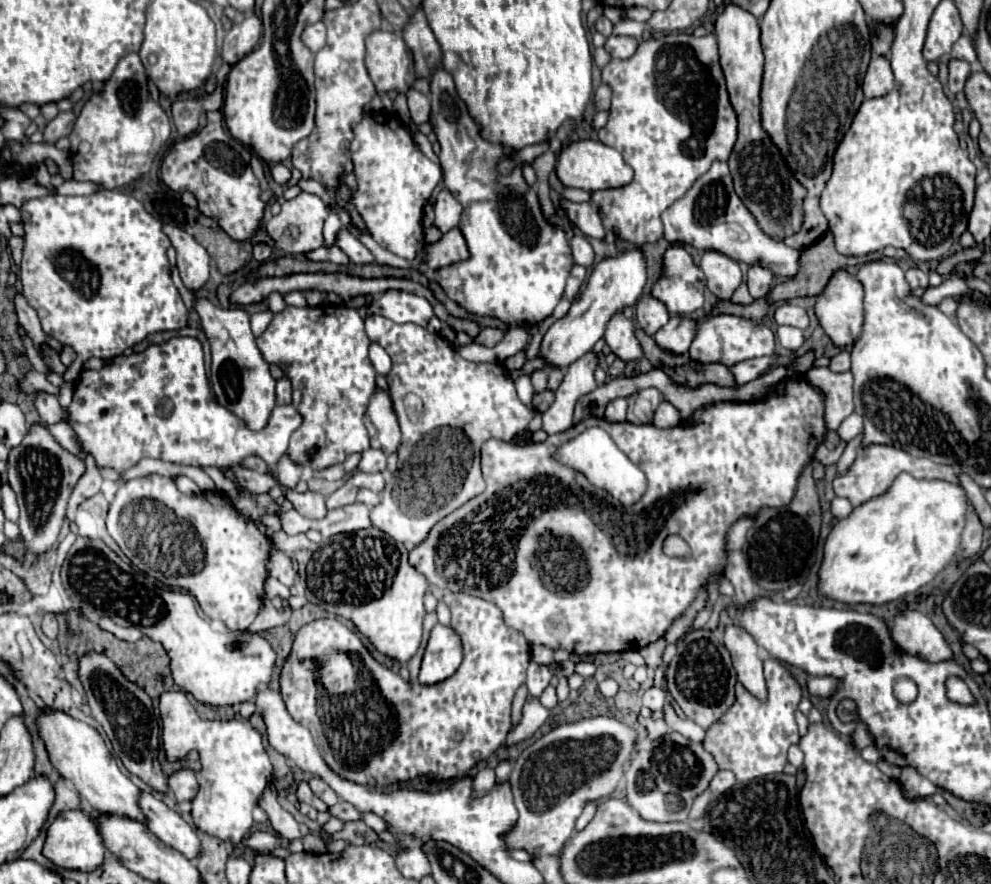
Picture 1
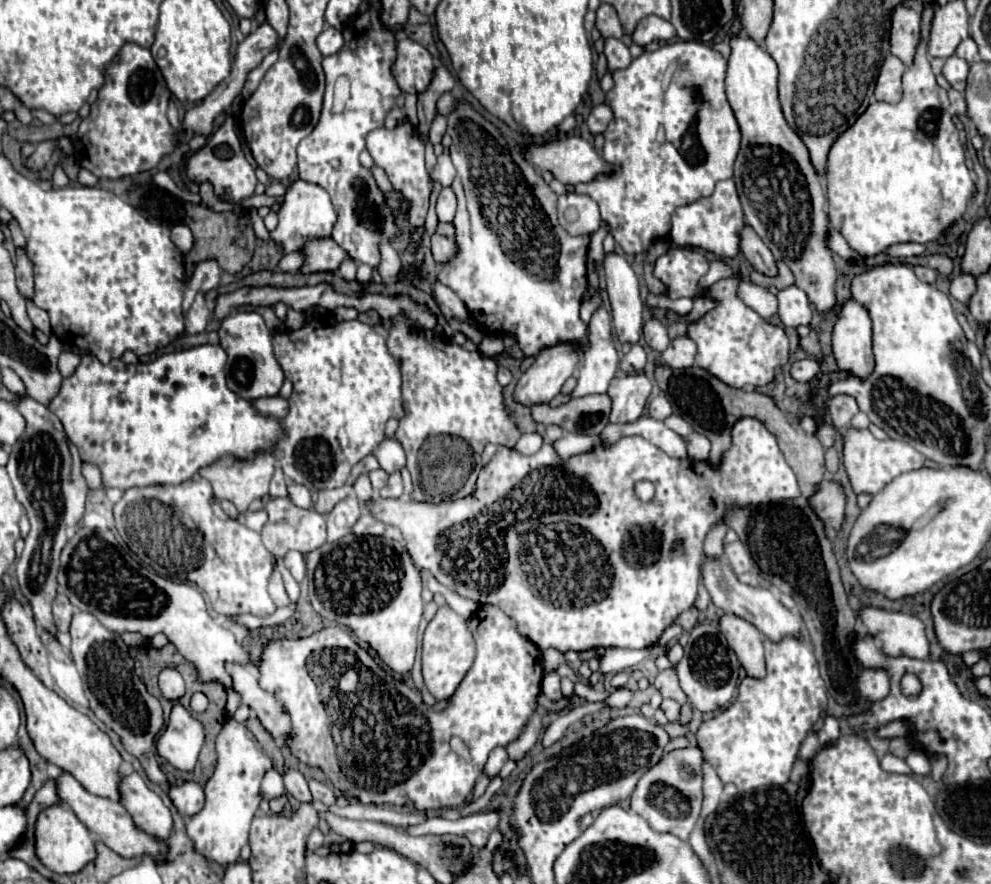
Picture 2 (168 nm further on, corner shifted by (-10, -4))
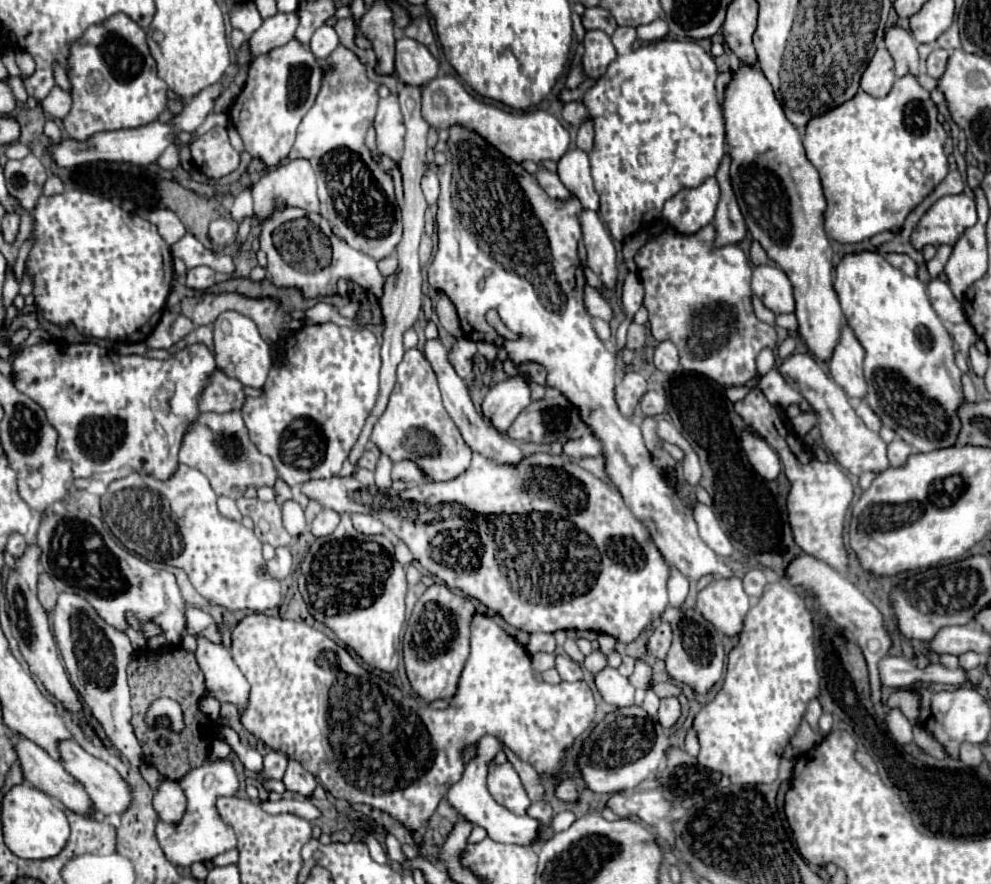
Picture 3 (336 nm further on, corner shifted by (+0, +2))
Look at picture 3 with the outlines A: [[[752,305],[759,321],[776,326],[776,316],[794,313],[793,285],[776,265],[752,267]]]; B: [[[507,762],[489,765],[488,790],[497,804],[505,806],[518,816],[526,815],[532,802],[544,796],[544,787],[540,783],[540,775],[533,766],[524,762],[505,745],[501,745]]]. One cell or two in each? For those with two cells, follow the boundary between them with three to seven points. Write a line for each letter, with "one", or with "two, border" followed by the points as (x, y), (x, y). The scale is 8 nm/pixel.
A: two, border (752, 295), (755, 294), (775, 317)
B: two, border (508, 760), (524, 787), (526, 794), (533, 801)

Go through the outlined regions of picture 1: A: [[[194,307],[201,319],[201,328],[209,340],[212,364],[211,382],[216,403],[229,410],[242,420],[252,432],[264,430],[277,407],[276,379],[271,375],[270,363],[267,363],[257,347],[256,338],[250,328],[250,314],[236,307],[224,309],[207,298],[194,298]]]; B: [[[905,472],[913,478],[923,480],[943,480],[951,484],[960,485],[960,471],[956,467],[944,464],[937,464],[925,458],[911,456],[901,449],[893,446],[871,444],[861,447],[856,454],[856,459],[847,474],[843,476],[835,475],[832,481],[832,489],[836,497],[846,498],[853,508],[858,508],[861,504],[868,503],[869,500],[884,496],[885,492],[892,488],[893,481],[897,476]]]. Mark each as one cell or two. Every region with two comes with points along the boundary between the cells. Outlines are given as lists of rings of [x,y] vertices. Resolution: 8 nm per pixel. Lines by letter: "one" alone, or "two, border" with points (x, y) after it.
A: one
B: one

